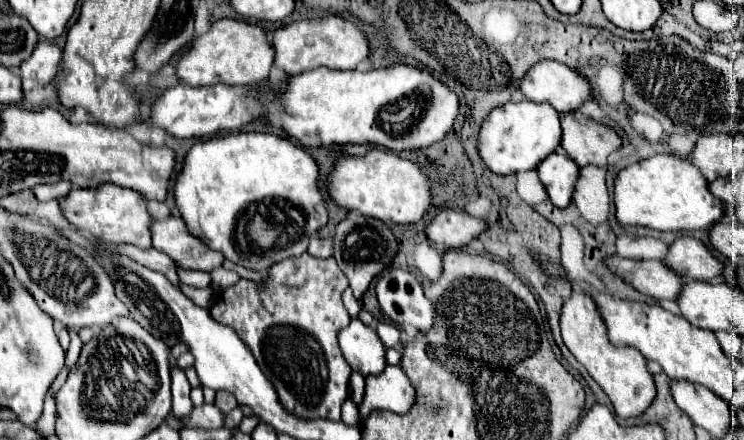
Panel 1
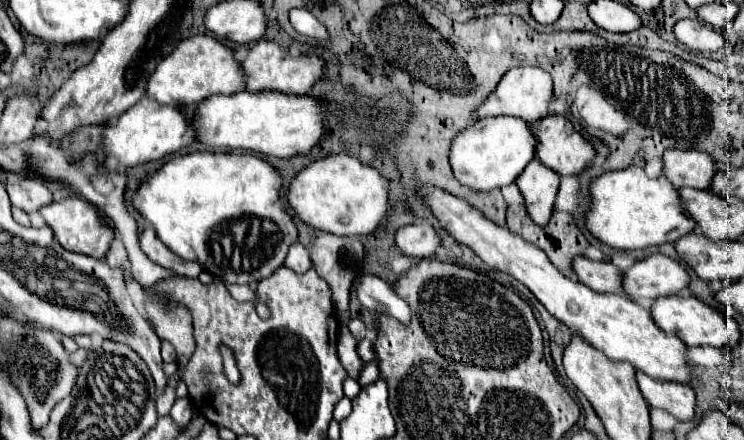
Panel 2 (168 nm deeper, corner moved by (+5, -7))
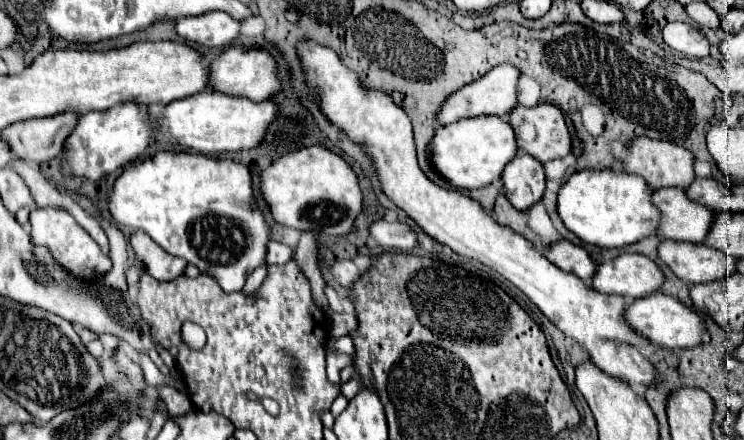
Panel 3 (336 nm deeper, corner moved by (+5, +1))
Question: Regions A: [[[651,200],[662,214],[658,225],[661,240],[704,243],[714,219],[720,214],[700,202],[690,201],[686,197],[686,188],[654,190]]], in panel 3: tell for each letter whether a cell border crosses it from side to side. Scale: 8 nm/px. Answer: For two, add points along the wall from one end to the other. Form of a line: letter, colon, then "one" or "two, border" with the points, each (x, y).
A: one

